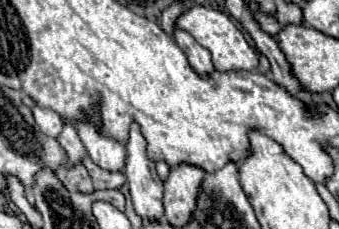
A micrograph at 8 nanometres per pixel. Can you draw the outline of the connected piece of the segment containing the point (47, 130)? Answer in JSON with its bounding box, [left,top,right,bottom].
[33,105,63,137]

